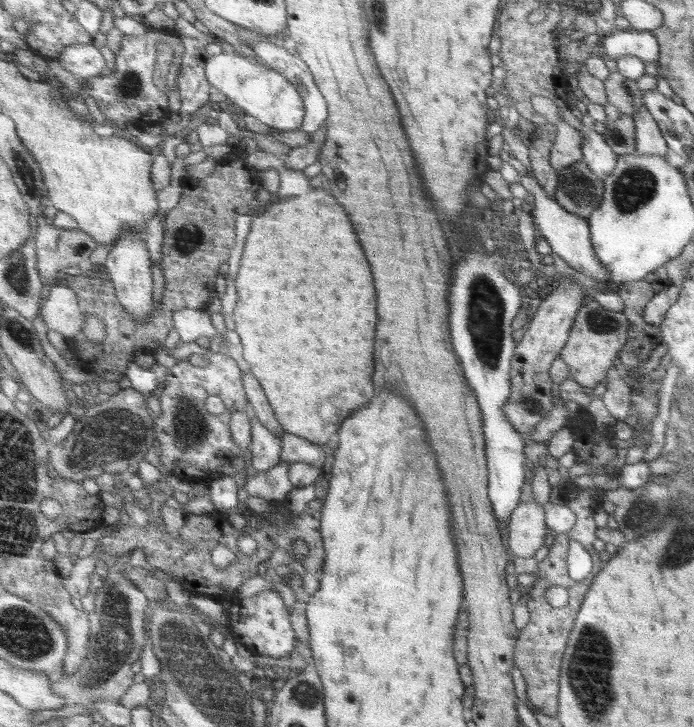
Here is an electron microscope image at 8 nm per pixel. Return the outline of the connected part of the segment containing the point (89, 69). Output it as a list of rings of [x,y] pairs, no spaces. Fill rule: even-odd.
[[[92,43],[67,46],[57,60],[64,70],[68,70],[79,79],[92,78],[107,70],[106,61],[100,49],[94,47]]]

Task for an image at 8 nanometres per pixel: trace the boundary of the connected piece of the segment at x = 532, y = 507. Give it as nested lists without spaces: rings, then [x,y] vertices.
[[[520,502],[509,518],[508,548],[515,556],[536,558],[548,542],[546,510],[539,502]]]

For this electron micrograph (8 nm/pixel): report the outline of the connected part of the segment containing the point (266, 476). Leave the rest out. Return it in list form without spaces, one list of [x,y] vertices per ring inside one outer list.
[[[281,462],[266,472],[258,471],[256,474],[247,475],[246,491],[252,497],[261,497],[273,504],[282,502],[293,489],[287,475],[288,467],[288,462]]]

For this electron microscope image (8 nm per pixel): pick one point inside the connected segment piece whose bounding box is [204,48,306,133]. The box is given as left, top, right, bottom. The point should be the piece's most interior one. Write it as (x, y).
(262, 92)

